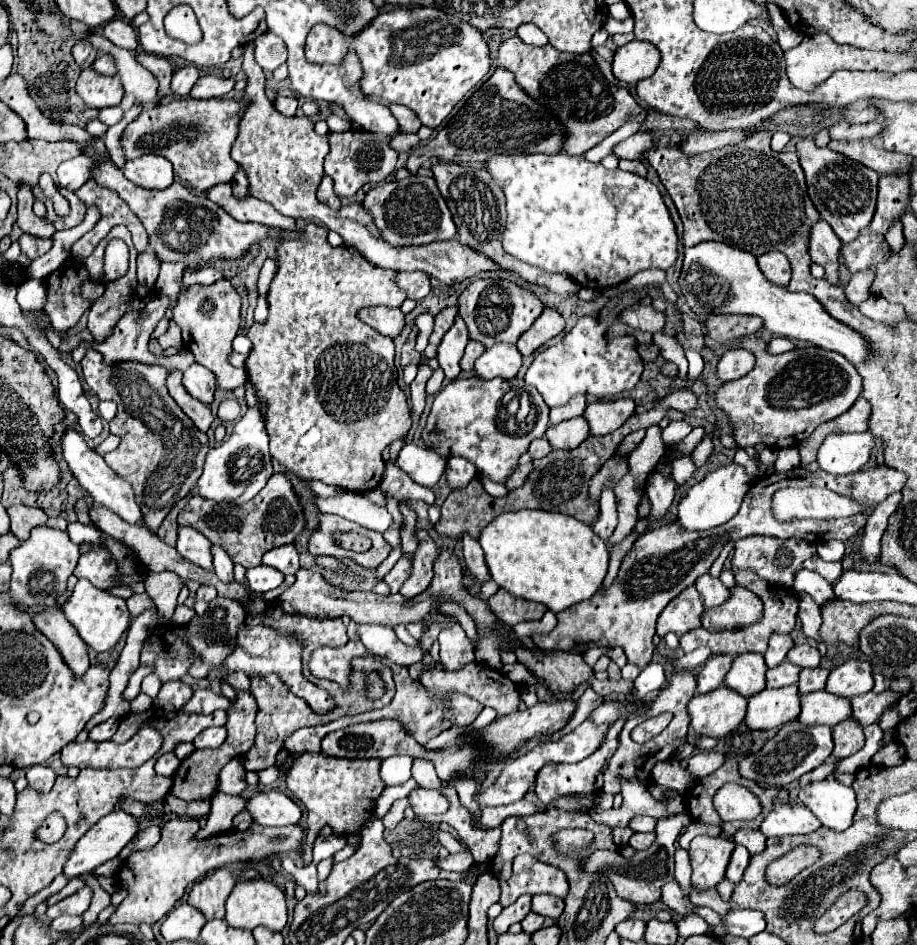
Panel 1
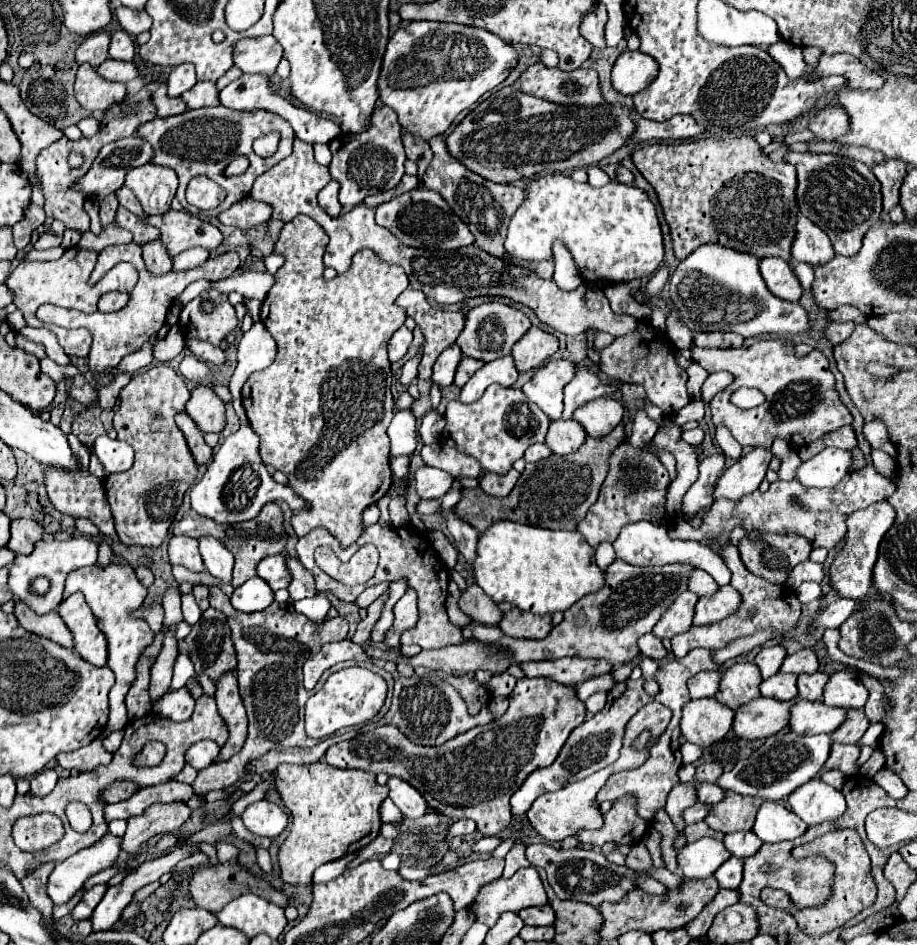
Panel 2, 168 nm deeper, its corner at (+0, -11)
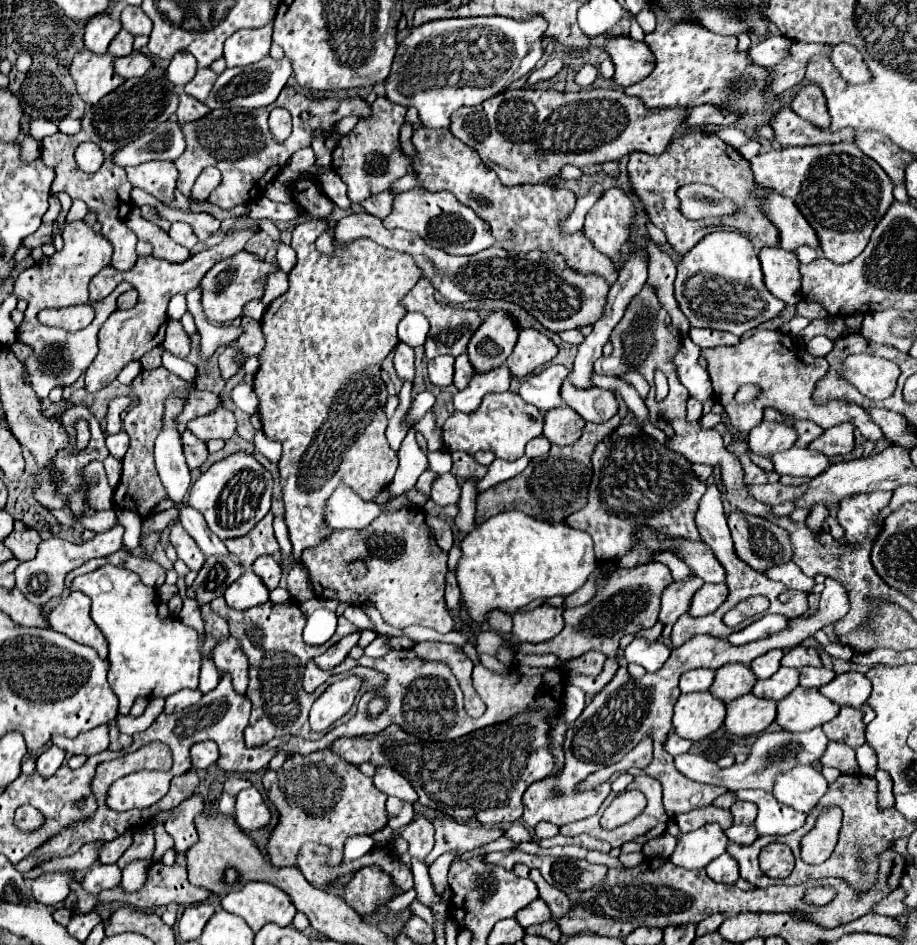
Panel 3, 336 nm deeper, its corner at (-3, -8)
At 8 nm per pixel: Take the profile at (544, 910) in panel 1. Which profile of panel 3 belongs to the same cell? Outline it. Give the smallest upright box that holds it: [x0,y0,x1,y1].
[516,898,550,928]

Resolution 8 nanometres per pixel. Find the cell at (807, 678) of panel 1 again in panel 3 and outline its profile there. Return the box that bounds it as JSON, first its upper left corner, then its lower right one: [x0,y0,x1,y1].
[800,666,836,688]

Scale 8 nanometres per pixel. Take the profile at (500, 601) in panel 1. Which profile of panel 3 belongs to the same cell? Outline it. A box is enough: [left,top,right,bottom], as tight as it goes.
[512,604,564,642]

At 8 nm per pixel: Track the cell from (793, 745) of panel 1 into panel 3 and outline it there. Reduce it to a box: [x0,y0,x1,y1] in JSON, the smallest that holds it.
[674,728,830,792]

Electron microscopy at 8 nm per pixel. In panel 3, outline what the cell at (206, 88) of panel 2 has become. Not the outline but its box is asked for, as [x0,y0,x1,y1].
[186,68,216,102]

